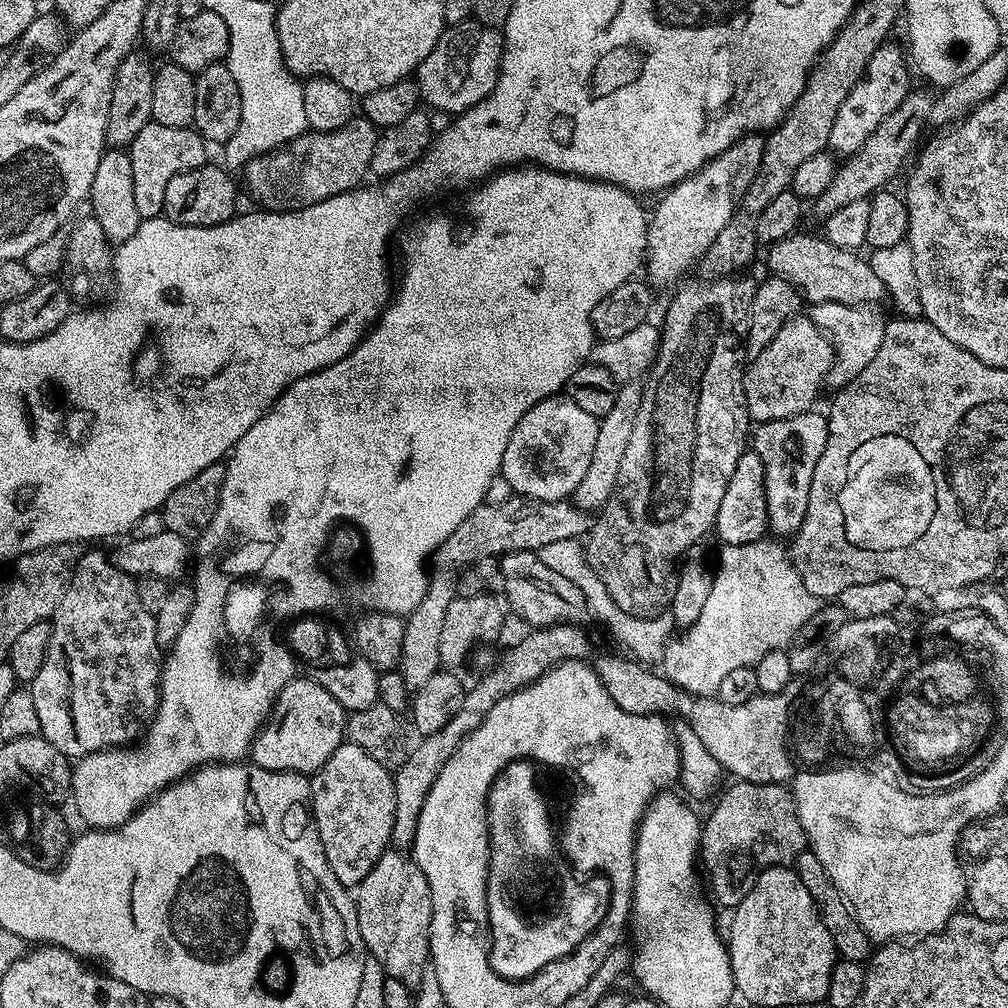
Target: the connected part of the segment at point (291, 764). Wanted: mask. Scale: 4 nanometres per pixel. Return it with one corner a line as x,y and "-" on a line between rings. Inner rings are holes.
294,678
276,697
275,714
268,717
263,728
252,740
251,763
275,772
315,774
346,740
344,708
321,686
319,679

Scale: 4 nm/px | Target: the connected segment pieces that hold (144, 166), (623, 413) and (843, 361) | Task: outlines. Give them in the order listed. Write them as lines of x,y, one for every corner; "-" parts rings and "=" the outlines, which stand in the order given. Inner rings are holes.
155,122
142,126
138,138
126,149
134,177
134,203
141,220
155,220
163,213
166,186
173,178
209,163
207,147
204,137
192,126
179,128
=
640,380
621,383
616,390
614,407
610,414
599,417
598,442
594,442
594,458
590,458
590,466
586,466
586,475
572,492
570,500
583,510
599,510
612,497
612,491
618,482
618,470
622,470
622,457
626,454
626,442
630,442
630,434
634,431
634,418
638,418
638,410
642,406
645,385
=
838,302
813,304
807,309
808,319
813,320
834,341
832,370
827,378
829,385
848,384
858,374
862,374
862,370
870,366
874,354
878,354
884,337
886,316
876,311
880,310
866,304
839,304

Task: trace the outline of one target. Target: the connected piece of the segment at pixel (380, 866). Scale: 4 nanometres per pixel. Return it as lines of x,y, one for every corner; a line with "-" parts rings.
389,850
382,854
382,858
378,858
374,870
370,870
370,874
366,874
366,878
356,885
354,899
358,930
362,934
367,955
380,960
386,976
398,978
398,982
406,982
408,988
415,989
423,978
424,969
430,964
428,943
432,929
432,895
426,874
422,874
411,855
400,850

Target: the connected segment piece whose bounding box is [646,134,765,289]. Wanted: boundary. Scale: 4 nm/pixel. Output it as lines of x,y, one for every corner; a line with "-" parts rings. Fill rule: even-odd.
760,134
743,136
722,154
706,162
693,176
688,176
659,197
656,209
651,209
648,222
648,251
646,253
647,279
657,289
667,284
675,285
680,275
708,252
708,247
722,234
722,226
730,222
736,203
754,182
758,166
762,162
765,137

